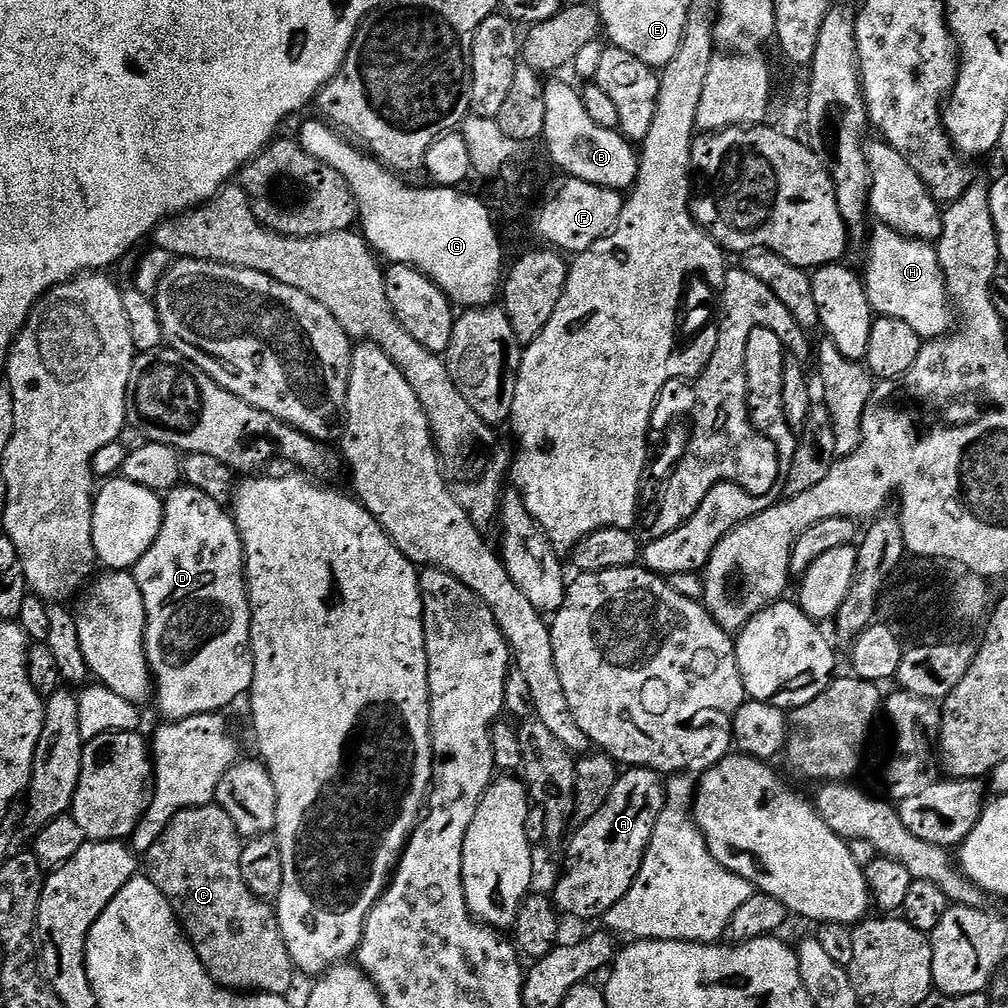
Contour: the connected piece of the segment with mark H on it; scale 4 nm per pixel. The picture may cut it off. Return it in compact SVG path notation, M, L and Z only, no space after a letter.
M876 226L868 240L868 261L862 279L877 317L898 318L898 322L906 322L925 341L945 335L953 327L954 309L948 299L940 259L931 243L911 240L892 228Z

